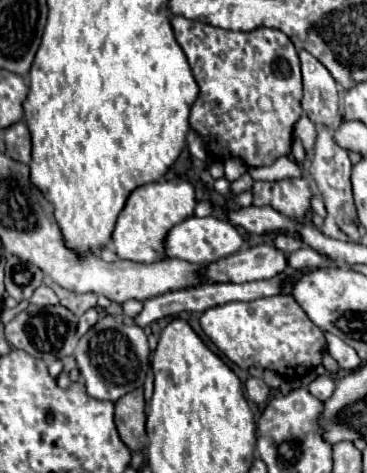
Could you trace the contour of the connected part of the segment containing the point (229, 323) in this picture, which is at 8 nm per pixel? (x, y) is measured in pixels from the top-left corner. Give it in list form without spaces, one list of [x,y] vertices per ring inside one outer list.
[[[291,295],[263,297],[249,303],[225,303],[203,311],[201,329],[241,369],[261,367],[275,369],[283,377],[299,377],[321,363],[321,349],[325,349],[323,331],[309,321],[301,305]]]

